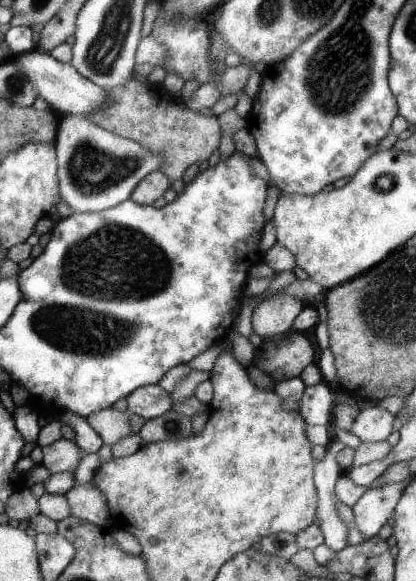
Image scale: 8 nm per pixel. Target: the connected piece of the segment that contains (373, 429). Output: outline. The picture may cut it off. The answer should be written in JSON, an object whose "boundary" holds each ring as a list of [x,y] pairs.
{"boundary":[[[378,405],[360,410],[349,430],[361,441],[372,443],[387,441],[394,431],[394,414]]]}

